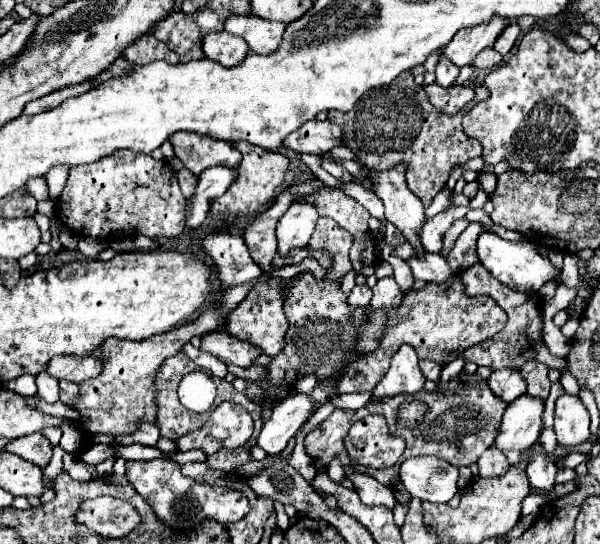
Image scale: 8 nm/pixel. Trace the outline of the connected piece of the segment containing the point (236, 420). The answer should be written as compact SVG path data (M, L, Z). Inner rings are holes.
M222 402L216 406L208 422L182 438L176 440L176 446L186 450L202 450L206 456L222 448L236 449L243 446L252 436L254 421L240 404Z

